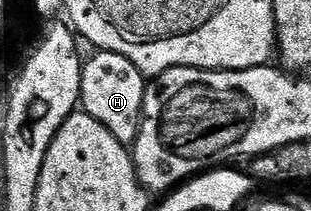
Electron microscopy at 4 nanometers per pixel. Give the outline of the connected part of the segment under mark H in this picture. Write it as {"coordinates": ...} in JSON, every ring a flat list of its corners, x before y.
{"coordinates":[[96,50,82,64,80,100,82,110,89,117,101,121,113,137,124,145,134,144,139,136,139,127,143,123,143,98,147,92,147,83,143,76,123,55,112,51]]}

